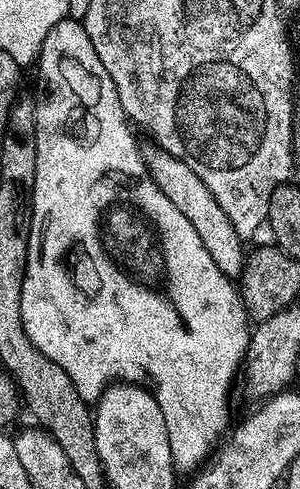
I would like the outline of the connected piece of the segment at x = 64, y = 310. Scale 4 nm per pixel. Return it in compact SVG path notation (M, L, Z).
M65 16L57 24L53 24L53 28L49 28L49 36L45 36L45 44L37 59L38 66L39 90L37 89L35 103L37 176L31 205L27 271L21 288L21 320L25 324L25 332L29 340L33 340L33 344L37 344L37 348L41 348L41 352L45 352L49 360L53 360L53 364L61 364L61 368L69 372L69 380L73 380L73 388L77 388L77 396L81 396L81 400L89 404L98 403L100 394L107 389L112 380L151 378L150 385L161 408L161 416L165 416L171 459L180 471L194 471L204 465L205 459L212 453L213 447L220 441L224 431L228 429L227 389L230 388L231 381L234 378L236 381L240 373L243 360L247 357L247 345L251 339L251 330L249 325L247 326L247 322L249 323L247 308L243 305L237 286L235 290L236 283L223 275L221 268L217 268L213 256L209 256L205 244L201 244L201 236L197 236L197 228L193 228L193 224L185 220L185 215L170 202L169 196L165 196L165 192L155 183L153 176L147 170L144 151L142 149L139 151L139 146L131 135L133 126L127 113L121 108L117 88L113 80L109 80L109 72L105 72L105 64L101 64L101 56L93 52L93 44L85 32L82 21L75 21Z

